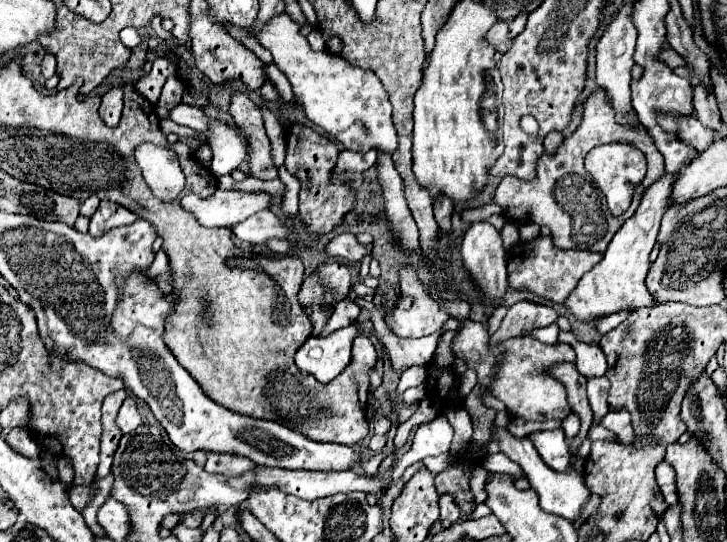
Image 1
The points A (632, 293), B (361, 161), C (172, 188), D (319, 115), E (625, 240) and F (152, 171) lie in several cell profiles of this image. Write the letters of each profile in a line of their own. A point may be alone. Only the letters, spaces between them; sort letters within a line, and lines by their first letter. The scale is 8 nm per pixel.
A E
B
C F
D

